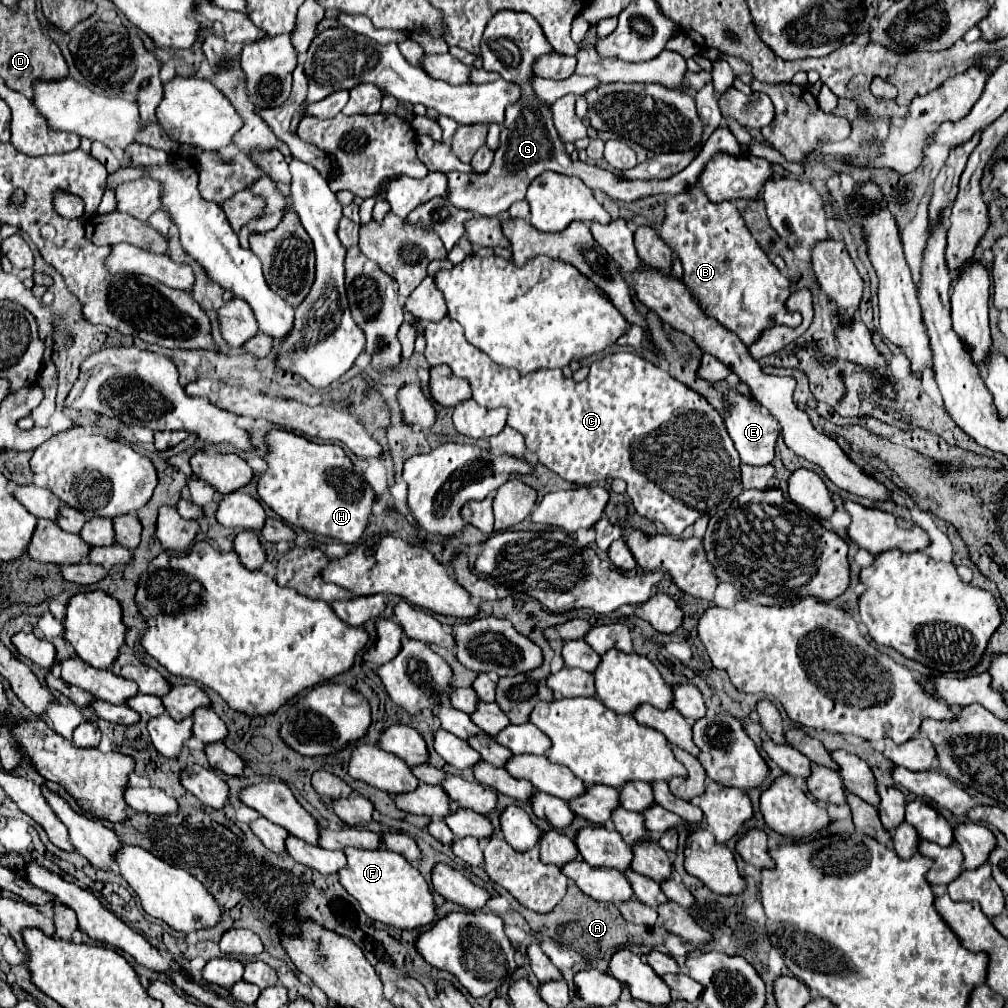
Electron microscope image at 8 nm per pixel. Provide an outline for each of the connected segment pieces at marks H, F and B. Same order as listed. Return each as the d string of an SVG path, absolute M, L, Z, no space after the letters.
M269 430L265 434L265 444L267 470L257 480L261 500L291 526L345 544L355 544L367 528L375 492L355 472L355 466L343 448L335 444L315 444L285 430Z
M351 846L343 852L347 866L337 872L339 882L361 904L369 918L403 930L417 930L435 920L435 904L425 878L401 854L383 848L361 850Z
M691 188L674 196L667 196L667 218L661 226L663 242L677 254L683 264L683 282L691 290L703 314L715 318L721 326L735 332L743 344L751 346L767 328L777 324L797 326L801 322L799 312L787 308L787 298L791 296L789 280L773 266L767 254L759 248L757 240L747 230L739 210L733 202L711 202L699 188Z

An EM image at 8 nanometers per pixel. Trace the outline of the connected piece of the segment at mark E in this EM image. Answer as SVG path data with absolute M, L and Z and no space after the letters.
M725 390L723 398L727 402L725 412L729 412L729 416L725 418L725 426L727 426L727 432L731 434L731 440L741 456L741 464L751 464L751 466L769 464L775 456L775 442L779 436L779 424L775 422L775 418L771 418L771 414L763 412L761 404L739 394L737 390Z

